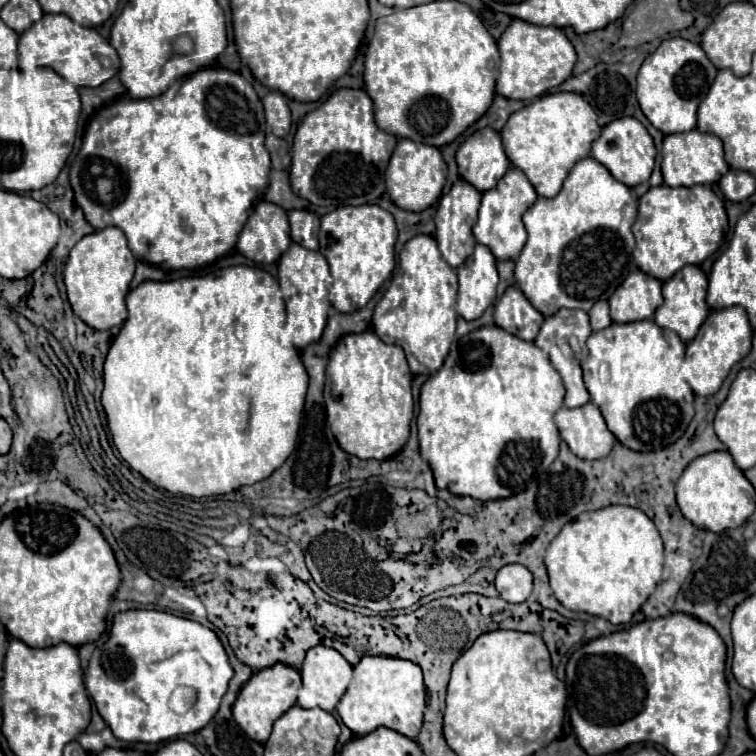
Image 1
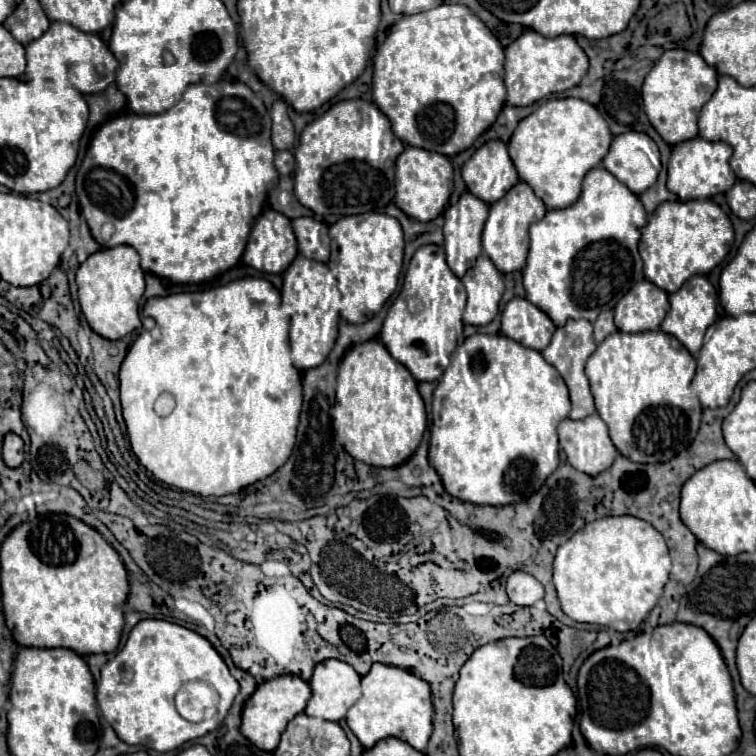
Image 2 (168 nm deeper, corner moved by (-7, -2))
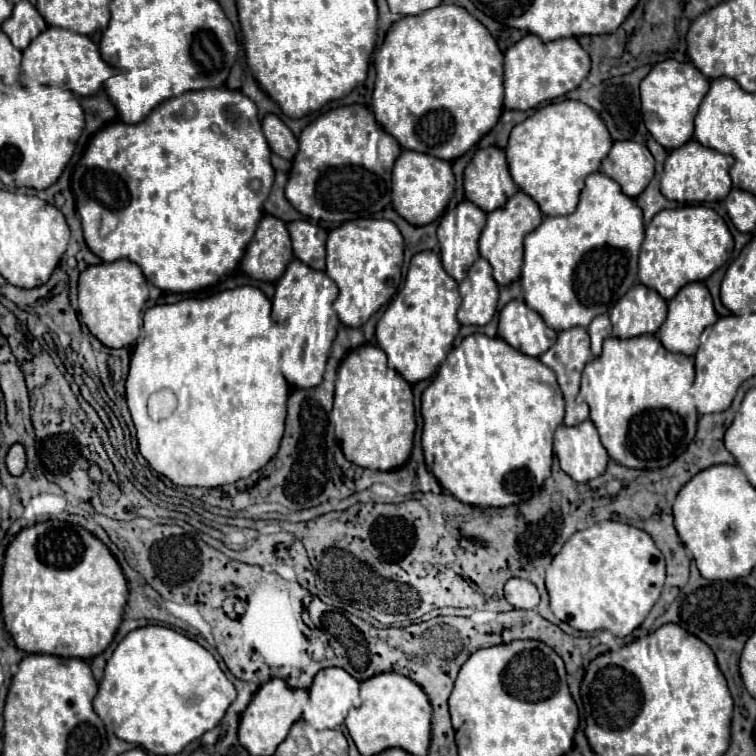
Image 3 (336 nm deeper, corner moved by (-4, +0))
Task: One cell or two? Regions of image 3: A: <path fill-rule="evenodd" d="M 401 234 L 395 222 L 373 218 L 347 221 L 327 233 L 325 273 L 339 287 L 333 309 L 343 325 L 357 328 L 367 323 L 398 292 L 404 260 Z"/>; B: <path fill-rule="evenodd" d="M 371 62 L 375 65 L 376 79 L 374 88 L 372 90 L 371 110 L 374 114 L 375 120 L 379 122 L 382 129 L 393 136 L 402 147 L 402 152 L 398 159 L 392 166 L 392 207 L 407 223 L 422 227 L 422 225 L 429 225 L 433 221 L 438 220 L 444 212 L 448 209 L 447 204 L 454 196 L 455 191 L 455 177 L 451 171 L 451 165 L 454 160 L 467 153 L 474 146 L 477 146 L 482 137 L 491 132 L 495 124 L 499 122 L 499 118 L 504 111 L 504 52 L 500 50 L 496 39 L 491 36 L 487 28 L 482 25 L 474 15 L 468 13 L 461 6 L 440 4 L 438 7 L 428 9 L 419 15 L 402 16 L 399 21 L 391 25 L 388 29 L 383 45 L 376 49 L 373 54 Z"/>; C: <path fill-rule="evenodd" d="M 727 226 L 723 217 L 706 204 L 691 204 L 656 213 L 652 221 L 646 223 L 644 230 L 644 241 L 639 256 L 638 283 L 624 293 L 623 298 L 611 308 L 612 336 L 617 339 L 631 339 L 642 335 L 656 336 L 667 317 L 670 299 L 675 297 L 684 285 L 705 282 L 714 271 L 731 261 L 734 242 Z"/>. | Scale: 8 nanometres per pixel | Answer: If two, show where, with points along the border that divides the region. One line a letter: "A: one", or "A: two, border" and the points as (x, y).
A: one
B: two, border (402, 150), (409, 149), (425, 152), (450, 162)
C: two, border (638, 282), (655, 290), (667, 302)

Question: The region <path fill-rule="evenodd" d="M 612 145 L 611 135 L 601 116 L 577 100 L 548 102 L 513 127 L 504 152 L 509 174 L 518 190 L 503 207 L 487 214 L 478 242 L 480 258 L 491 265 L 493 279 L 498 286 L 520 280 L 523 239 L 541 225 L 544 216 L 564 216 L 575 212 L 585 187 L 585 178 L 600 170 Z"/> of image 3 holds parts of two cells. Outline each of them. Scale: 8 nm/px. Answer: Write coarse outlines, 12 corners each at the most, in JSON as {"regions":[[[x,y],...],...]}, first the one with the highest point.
{"regions":[[[581,101],[548,102],[504,152],[546,217],[575,212],[613,145]],[[521,190],[487,214],[478,249],[498,286],[520,280],[544,215]]]}

